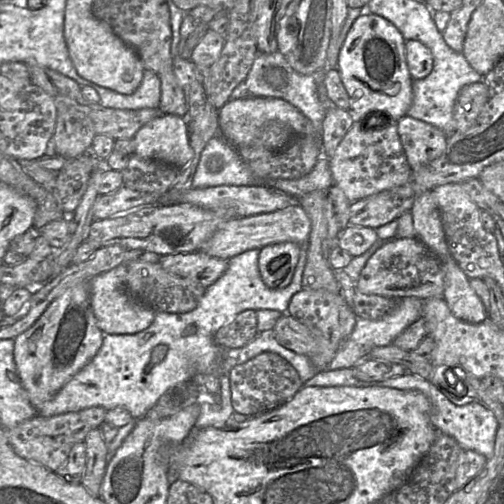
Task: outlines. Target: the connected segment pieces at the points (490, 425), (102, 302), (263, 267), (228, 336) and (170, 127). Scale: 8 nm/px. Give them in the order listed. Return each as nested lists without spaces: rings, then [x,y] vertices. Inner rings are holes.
[[[411,374],[397,376],[389,382],[379,382],[377,385],[365,387],[386,387],[398,390],[416,390],[424,394],[432,405],[431,423],[438,433],[453,437],[463,450],[473,450],[484,455],[488,460],[493,456],[495,436],[499,423],[493,412],[478,402],[471,402],[465,405],[452,403],[441,390],[428,380]]]
[[[125,263],[88,280],[90,304],[99,329],[104,334],[136,334],[148,328],[156,311],[132,297],[125,289],[127,265]]]
[[[293,242],[267,245],[259,250],[261,278],[271,289],[287,287],[293,278],[302,247]]]
[[[245,310],[229,324],[223,326],[214,337],[217,345],[240,349],[258,334],[257,316],[254,310]]]
[[[162,114],[152,119],[137,131],[133,141],[133,155],[163,161],[178,168],[187,165],[194,156],[186,123],[176,115]]]

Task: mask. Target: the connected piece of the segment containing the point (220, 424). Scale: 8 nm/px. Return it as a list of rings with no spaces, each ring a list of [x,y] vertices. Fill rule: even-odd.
[[[229,375],[220,376],[220,403],[203,402],[200,404],[200,414],[195,429],[225,428],[227,421],[234,413],[231,399],[231,385]]]

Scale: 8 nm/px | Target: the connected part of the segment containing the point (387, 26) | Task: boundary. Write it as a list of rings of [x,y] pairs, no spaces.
[[[367,10],[354,21],[337,62],[337,70],[350,98],[347,111],[354,122],[361,121],[370,112],[387,113],[393,121],[407,115],[413,92],[412,77],[406,63],[405,42],[390,21]]]

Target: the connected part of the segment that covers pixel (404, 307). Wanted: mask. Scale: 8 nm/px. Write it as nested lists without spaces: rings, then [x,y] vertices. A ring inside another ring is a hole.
[[[404,297],[396,300],[395,307],[377,320],[357,318],[355,327],[350,336],[342,343],[333,360],[325,370],[332,371],[341,368],[352,368],[358,362],[369,356],[374,347],[389,346],[409,325],[422,315],[424,300]]]

